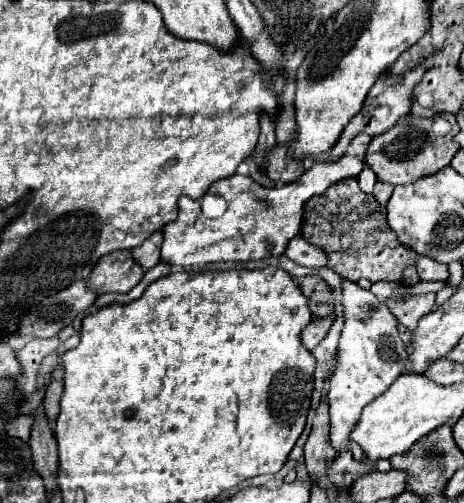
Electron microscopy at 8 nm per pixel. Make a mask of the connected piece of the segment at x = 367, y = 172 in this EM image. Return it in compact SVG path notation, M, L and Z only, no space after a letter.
M365 167L365 169L361 171L361 175L357 177L357 181L359 181L359 185L361 185L361 189L363 189L365 193L373 193L373 185L375 185L375 181L377 181L377 175L373 173L371 167Z

